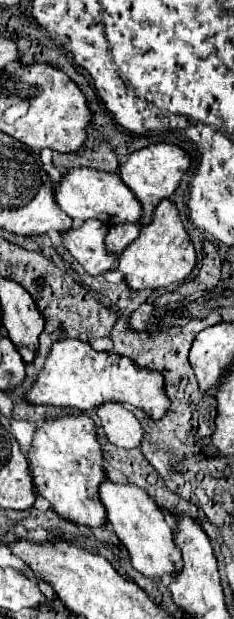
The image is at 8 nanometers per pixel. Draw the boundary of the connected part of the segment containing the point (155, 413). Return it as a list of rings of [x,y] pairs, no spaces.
[[[62,339],[52,345],[46,367],[38,375],[26,399],[34,405],[72,407],[80,411],[100,407],[108,401],[128,403],[146,411],[152,419],[160,419],[160,415],[168,411],[168,395],[164,391],[164,377],[160,371],[144,371],[144,367],[136,367],[132,359],[116,353],[94,351],[90,343],[80,339]]]

